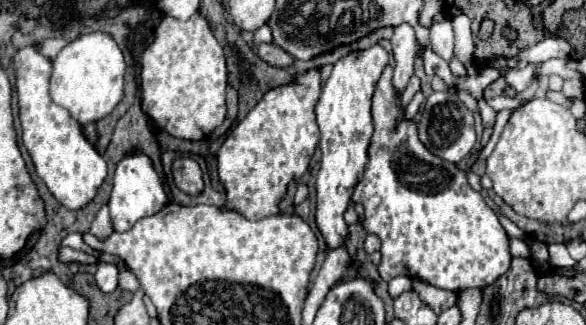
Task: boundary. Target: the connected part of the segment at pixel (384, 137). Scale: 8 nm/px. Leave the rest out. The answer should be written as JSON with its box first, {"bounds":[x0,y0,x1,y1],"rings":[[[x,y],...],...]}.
{"bounds":[352,65,512,293],"rings":[[[388,65],[378,79],[372,97],[374,133],[368,147],[368,165],[352,195],[352,201],[362,203],[366,209],[364,229],[368,233],[376,233],[382,241],[382,261],[378,267],[380,277],[384,281],[390,281],[396,275],[420,277],[434,287],[450,289],[456,293],[474,287],[482,289],[496,281],[496,277],[500,277],[500,273],[504,273],[510,265],[512,257],[508,251],[508,235],[494,211],[484,203],[484,197],[470,187],[466,173],[456,165],[432,155],[422,145],[418,139],[416,121],[410,121],[404,115],[402,95],[392,85],[392,73],[394,69]]]}

